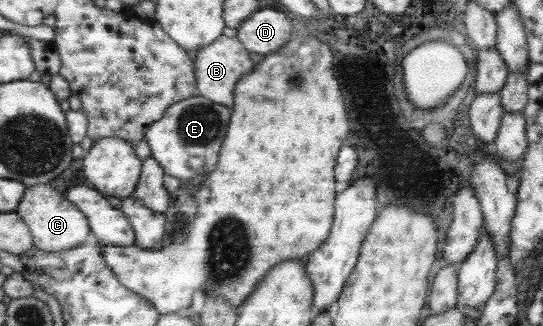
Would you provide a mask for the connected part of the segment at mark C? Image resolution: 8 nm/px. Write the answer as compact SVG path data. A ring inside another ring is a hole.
M47 184L27 186L16 213L26 221L33 236L34 247L44 252L60 252L82 245L91 236L88 219L60 191Z

